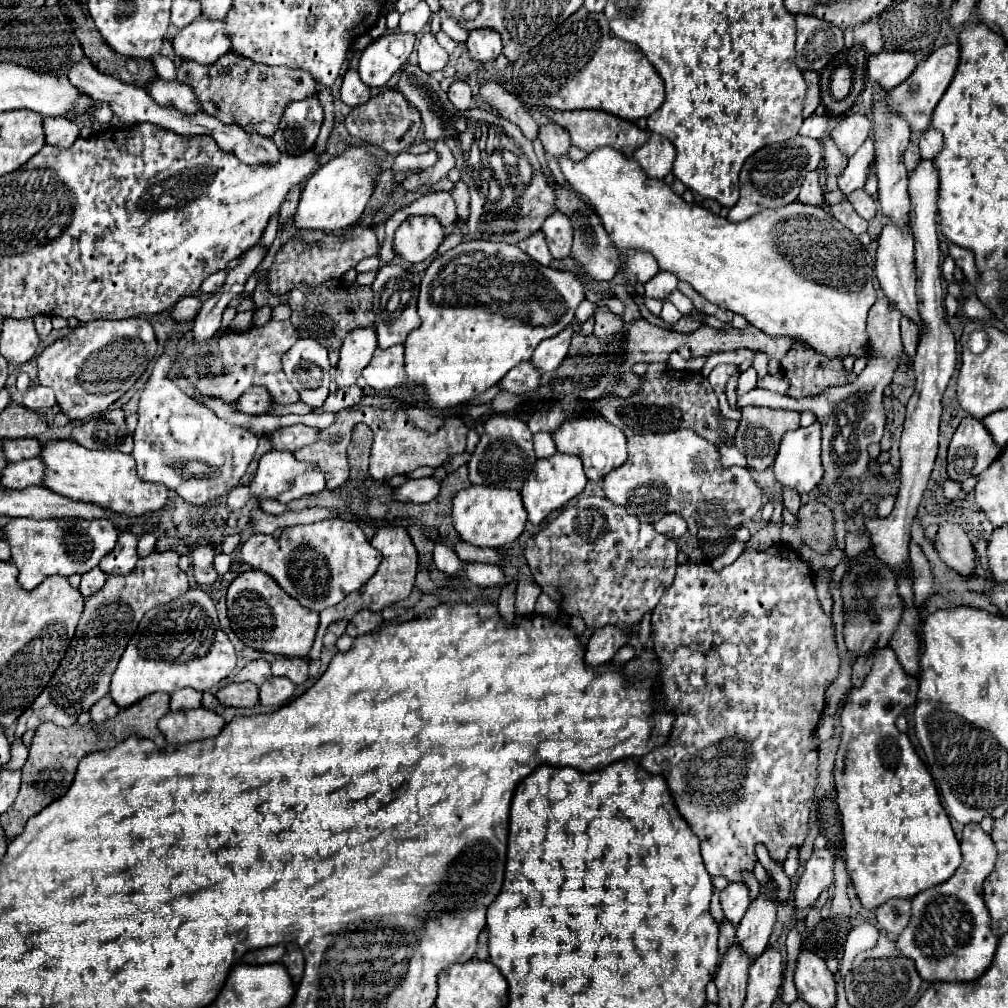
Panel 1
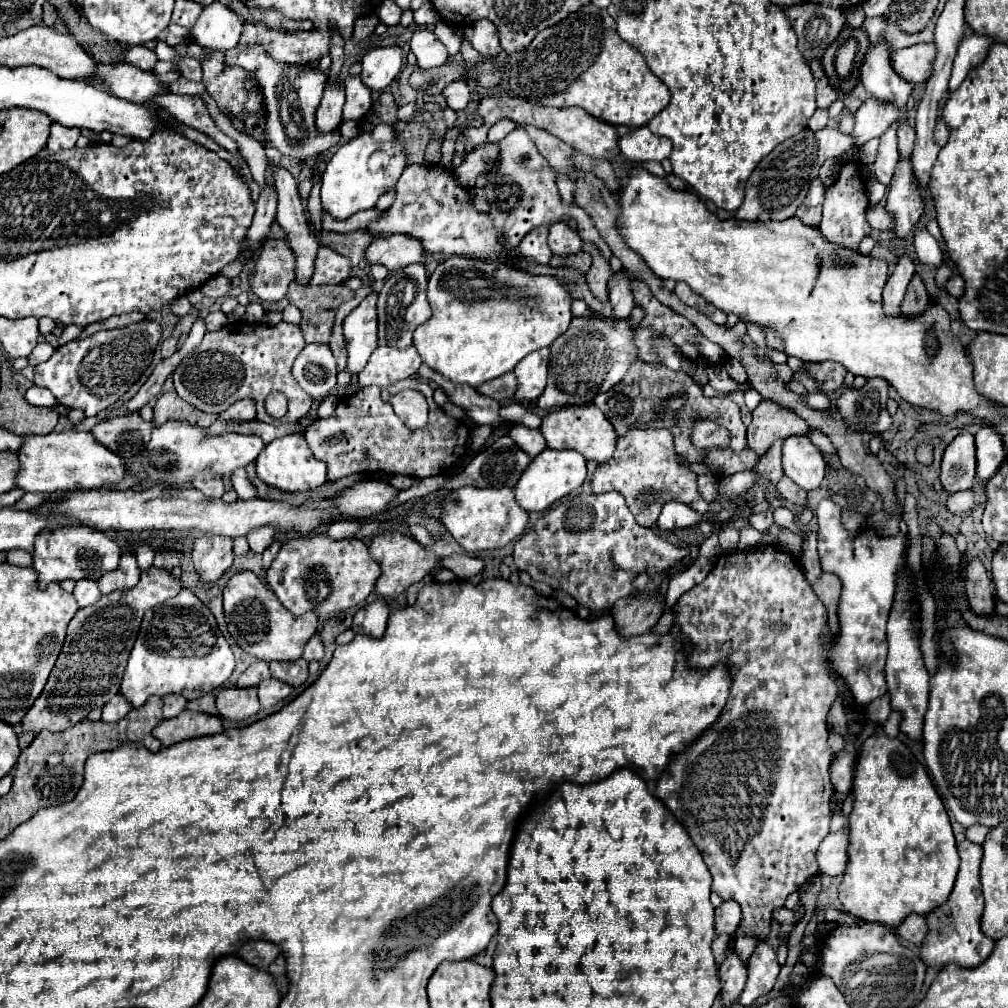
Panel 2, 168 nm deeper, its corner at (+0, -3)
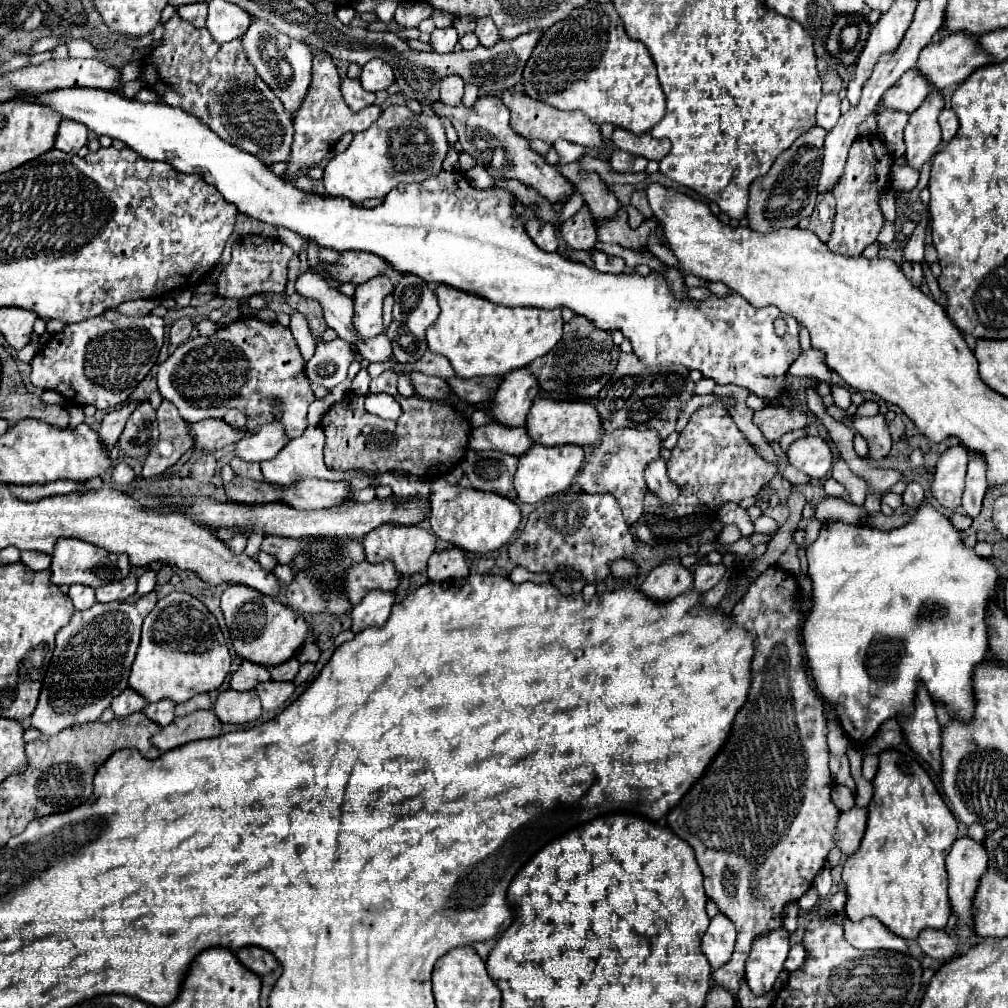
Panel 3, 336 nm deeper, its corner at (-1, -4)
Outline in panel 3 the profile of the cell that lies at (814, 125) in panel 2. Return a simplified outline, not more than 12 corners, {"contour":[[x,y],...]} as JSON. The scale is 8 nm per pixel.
{"contour":[[822,96],[818,126],[832,130],[840,118],[840,96]]}

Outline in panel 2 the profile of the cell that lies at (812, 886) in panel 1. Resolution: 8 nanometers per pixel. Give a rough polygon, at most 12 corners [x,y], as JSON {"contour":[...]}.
{"contour":[[847,831],[829,833],[819,849],[819,875],[839,877],[847,865]]}

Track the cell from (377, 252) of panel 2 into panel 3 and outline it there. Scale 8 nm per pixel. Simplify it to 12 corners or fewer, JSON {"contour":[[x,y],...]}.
{"contour":[[344,252],[322,266],[332,280],[368,282],[388,268],[370,252]]}

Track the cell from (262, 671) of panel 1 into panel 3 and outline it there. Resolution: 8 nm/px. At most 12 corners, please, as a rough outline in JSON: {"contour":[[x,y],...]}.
{"contour":[[242,660],[230,676],[232,690],[254,690],[268,682],[266,666]]}

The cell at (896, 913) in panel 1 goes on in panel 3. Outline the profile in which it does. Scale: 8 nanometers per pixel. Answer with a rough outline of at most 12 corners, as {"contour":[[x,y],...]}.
{"contour":[[924,930],[916,942],[934,960],[954,958],[958,940]]}

